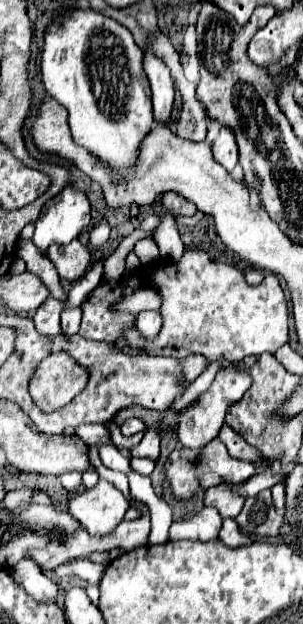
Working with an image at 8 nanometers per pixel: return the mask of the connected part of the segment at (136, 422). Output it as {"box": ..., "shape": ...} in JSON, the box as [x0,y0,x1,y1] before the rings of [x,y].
{"box":[120,417,145,437],"shape":[[[132,417],[127,419],[120,427],[123,429],[123,435],[127,437],[145,429],[145,424],[142,420]]]}

